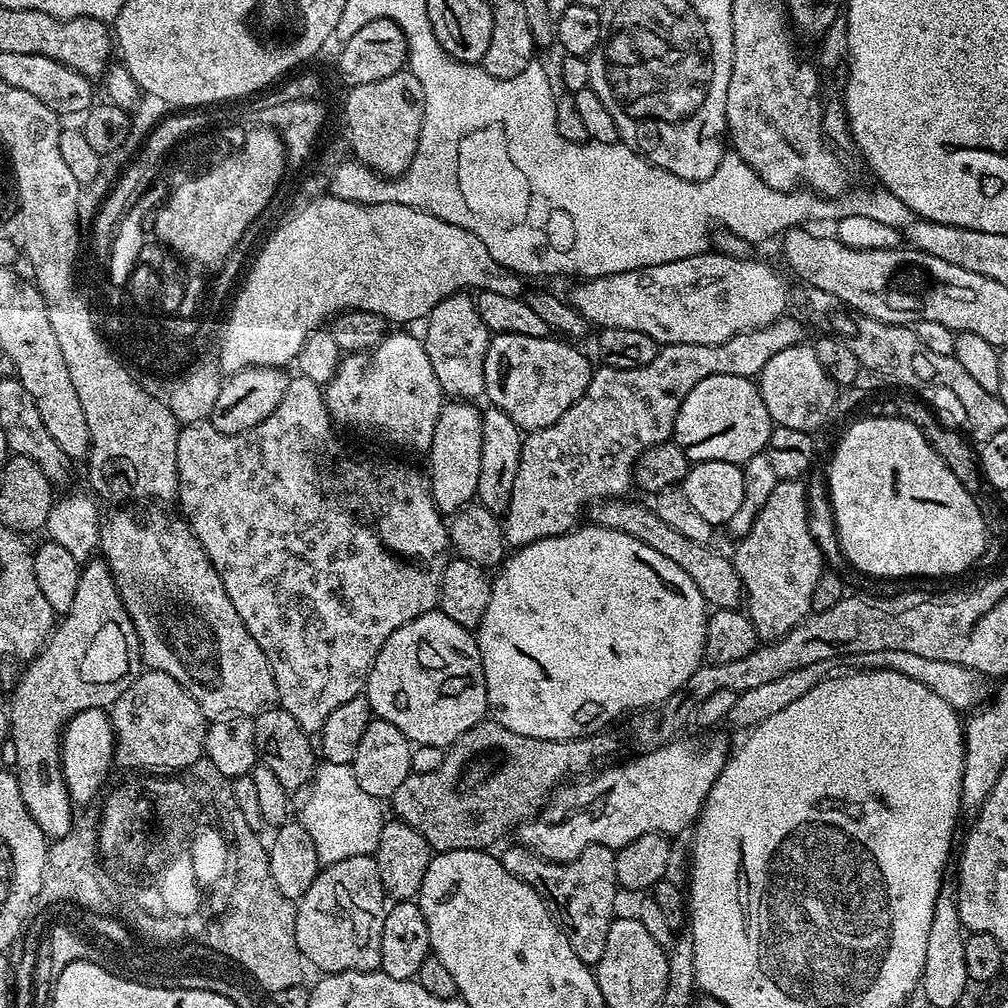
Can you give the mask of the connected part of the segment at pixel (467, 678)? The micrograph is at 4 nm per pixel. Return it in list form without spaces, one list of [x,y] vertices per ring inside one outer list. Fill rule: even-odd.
[[[439,610],[406,622],[386,638],[368,672],[366,695],[373,713],[398,726],[413,745],[447,749],[490,712],[476,637]]]

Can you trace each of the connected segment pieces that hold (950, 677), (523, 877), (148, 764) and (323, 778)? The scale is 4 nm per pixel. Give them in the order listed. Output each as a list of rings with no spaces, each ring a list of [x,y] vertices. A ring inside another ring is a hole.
[[[903,650],[867,651],[841,656],[839,659],[813,662],[810,665],[790,670],[772,682],[754,686],[754,690],[739,693],[728,715],[727,723],[733,724],[736,728],[751,730],[766,718],[770,718],[770,714],[778,714],[778,710],[783,710],[786,706],[790,706],[790,702],[802,698],[802,694],[814,690],[814,686],[818,686],[818,682],[847,671],[868,672],[871,668],[894,670],[898,674],[906,674],[906,678],[914,678],[914,682],[922,682],[922,686],[926,686],[926,690],[934,690],[934,694],[938,694],[938,698],[942,698],[942,702],[946,702],[960,714],[975,709],[983,701],[980,699],[984,696],[986,680],[981,673],[972,668],[962,666],[958,662],[941,662],[938,658],[922,658],[921,655],[910,654],[909,651]]]
[[[515,846],[499,853],[500,865],[514,878],[526,882],[544,899],[553,920],[559,924],[574,954],[583,964],[595,966],[606,950],[606,934],[610,930],[616,908],[616,871],[614,862],[616,853],[606,846],[586,846],[578,858],[567,860],[565,864],[556,864],[553,860],[543,860],[535,856],[529,848]]]
[[[141,671],[133,678],[130,686],[122,690],[122,694],[110,709],[112,733],[116,735],[116,754],[114,760],[123,760],[131,764],[135,770],[183,770],[197,764],[204,756],[204,739],[208,733],[209,721],[206,719],[202,706],[194,702],[194,698],[170,674]]]
[[[321,763],[310,781],[306,795],[308,801],[298,820],[314,841],[314,850],[318,850],[321,865],[375,853],[386,816],[380,813],[381,801],[375,800],[366,794],[366,790],[362,790],[362,786],[358,786],[358,778],[354,778],[349,765]]]

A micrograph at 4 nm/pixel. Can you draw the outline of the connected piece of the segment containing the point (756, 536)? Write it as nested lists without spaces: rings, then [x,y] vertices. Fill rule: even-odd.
[[[803,479],[778,480],[770,498],[758,510],[753,525],[745,536],[739,537],[736,553],[731,553],[732,565],[744,587],[746,615],[752,621],[757,637],[761,641],[776,641],[800,624],[812,612],[812,595],[818,578],[826,571],[824,555],[818,550],[808,525],[808,489]]]

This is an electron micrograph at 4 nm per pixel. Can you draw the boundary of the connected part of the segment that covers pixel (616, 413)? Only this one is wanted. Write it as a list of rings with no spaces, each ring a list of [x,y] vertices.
[[[778,319],[768,328],[755,332],[743,332],[721,344],[666,344],[657,351],[654,362],[646,362],[646,366],[597,367],[582,398],[578,398],[578,402],[574,402],[574,406],[570,406],[570,410],[566,410],[566,414],[558,418],[558,422],[523,437],[518,458],[518,474],[514,474],[514,490],[510,490],[510,506],[502,513],[505,545],[515,550],[542,538],[570,532],[581,523],[592,501],[623,497],[627,493],[624,491],[633,487],[632,470],[636,459],[646,450],[659,444],[667,444],[673,439],[672,431],[678,418],[678,410],[686,394],[690,394],[690,390],[694,390],[694,386],[698,386],[702,378],[718,374],[759,377],[760,371],[766,366],[766,362],[770,362],[770,358],[774,358],[774,354],[782,354],[782,350],[805,339],[803,326],[796,320],[788,319]]]

